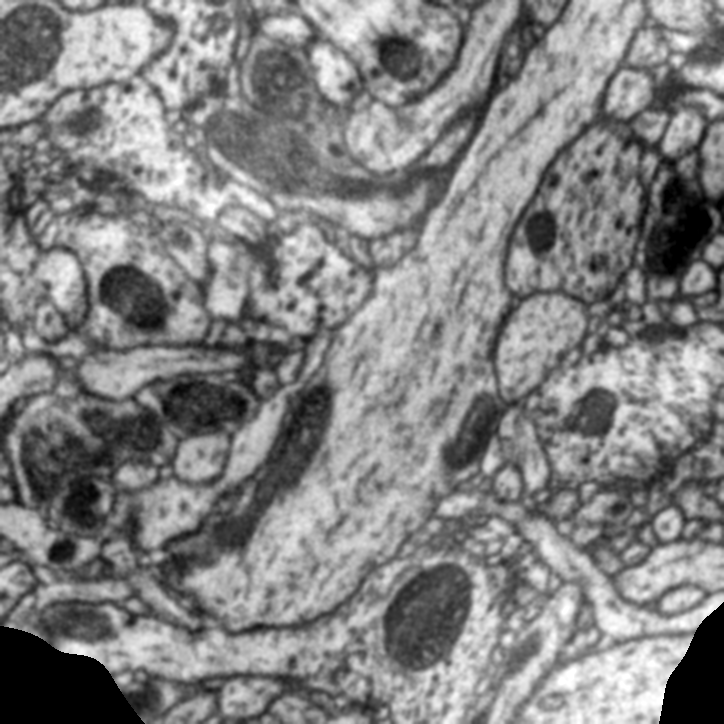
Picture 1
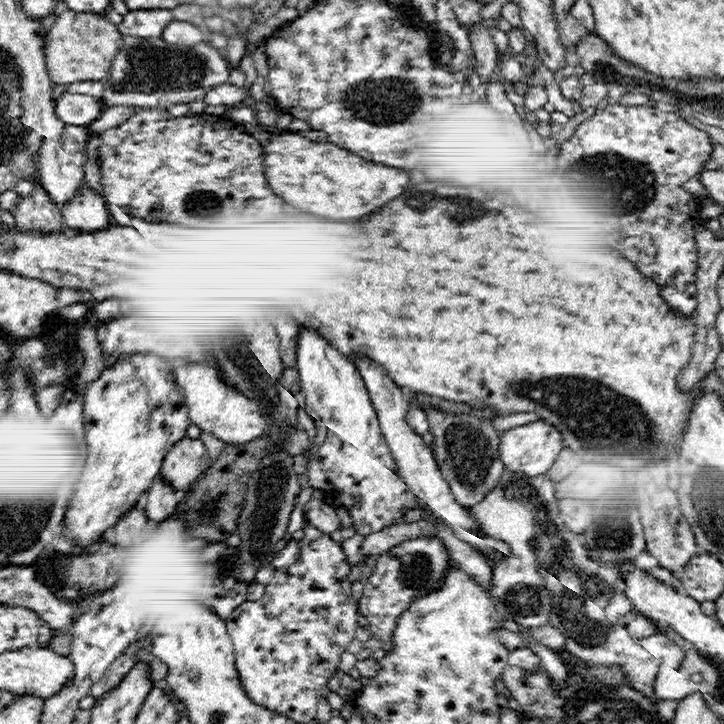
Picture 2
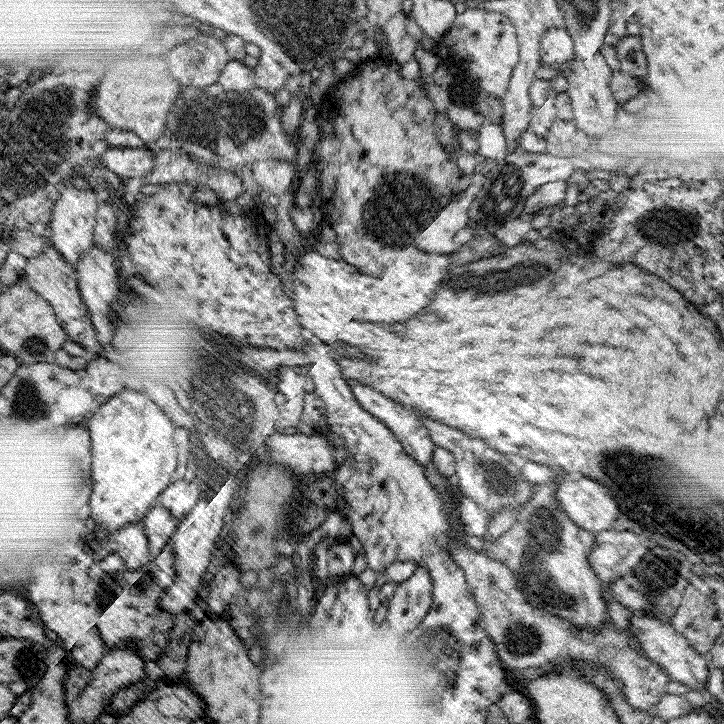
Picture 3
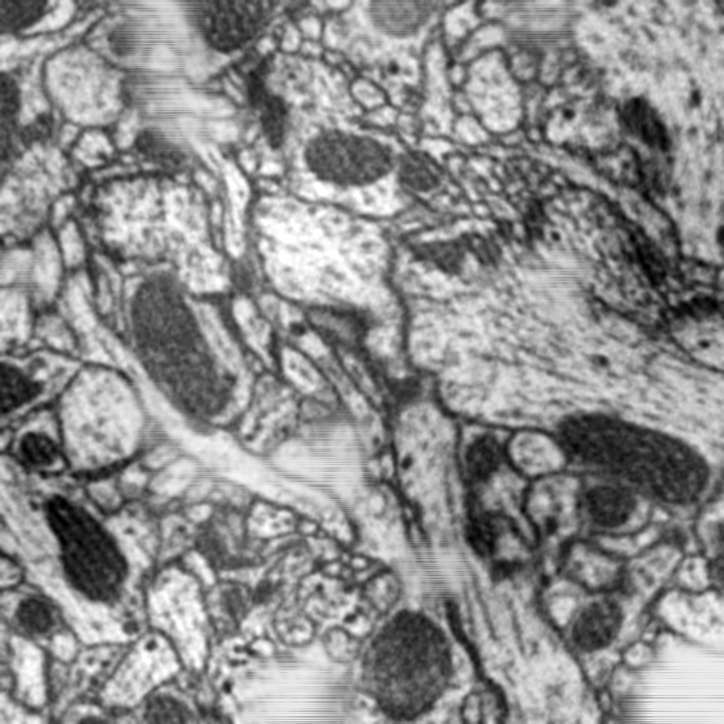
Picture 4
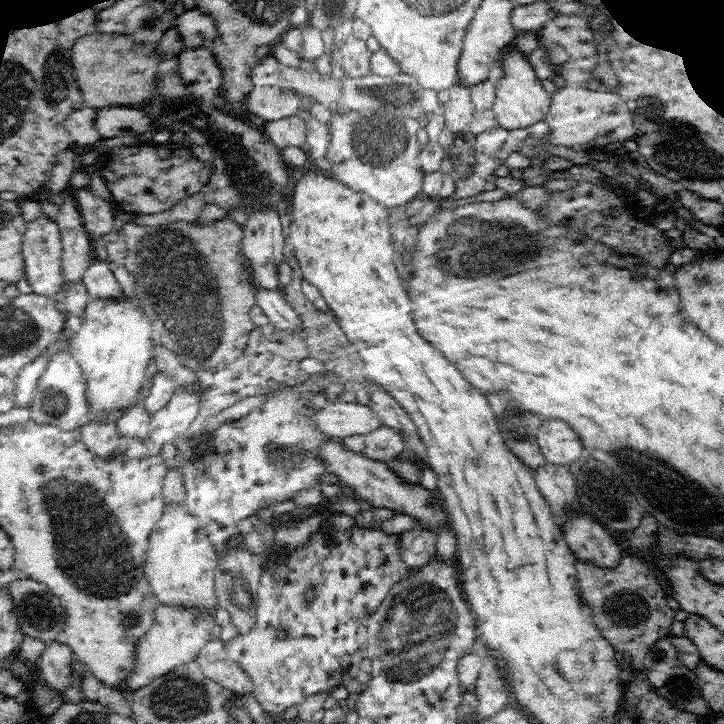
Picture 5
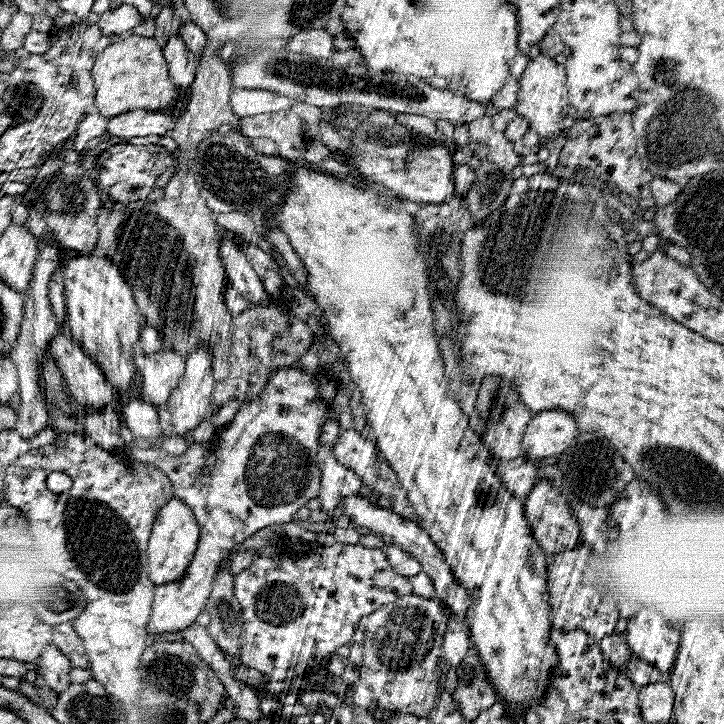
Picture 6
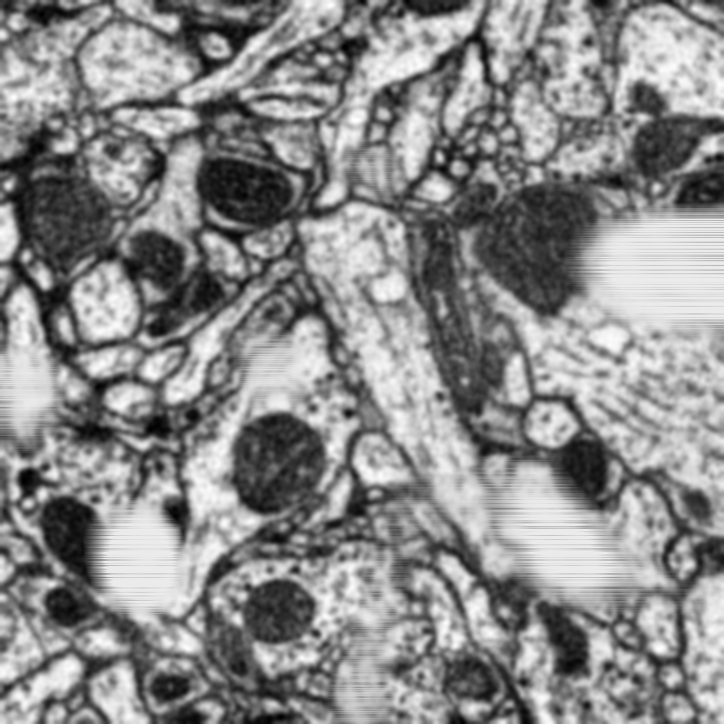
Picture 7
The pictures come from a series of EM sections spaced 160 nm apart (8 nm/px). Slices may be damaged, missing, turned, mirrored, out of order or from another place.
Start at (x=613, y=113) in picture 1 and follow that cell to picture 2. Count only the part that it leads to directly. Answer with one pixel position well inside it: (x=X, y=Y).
(x=89, y=210)

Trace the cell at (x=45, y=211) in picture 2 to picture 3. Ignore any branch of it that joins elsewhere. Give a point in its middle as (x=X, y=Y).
(x=51, y=276)

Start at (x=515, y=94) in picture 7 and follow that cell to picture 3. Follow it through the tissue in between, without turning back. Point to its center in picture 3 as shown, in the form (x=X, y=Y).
(x=595, y=107)

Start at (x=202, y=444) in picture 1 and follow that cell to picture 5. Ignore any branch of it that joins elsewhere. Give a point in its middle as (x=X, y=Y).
(x=559, y=444)

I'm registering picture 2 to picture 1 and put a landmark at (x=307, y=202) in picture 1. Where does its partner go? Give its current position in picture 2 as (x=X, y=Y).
(x=300, y=465)

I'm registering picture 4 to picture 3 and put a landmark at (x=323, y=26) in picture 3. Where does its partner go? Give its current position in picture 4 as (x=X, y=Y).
(x=241, y=3)

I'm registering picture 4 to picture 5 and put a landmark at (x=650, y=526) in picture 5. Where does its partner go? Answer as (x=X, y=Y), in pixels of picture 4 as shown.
(x=643, y=520)

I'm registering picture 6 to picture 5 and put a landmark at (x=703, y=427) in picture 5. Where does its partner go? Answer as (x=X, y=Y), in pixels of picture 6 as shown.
(x=702, y=399)

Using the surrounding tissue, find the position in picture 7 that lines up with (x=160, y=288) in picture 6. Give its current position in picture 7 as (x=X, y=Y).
(x=168, y=304)

